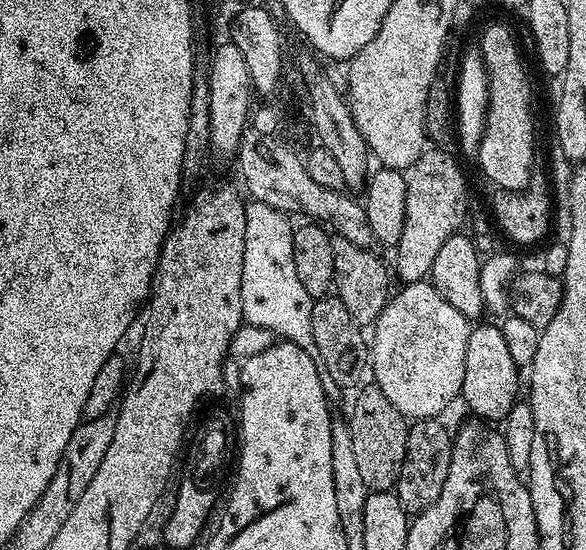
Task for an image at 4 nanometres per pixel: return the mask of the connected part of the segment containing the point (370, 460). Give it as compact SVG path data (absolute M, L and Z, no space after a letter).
M376 385L362 388L354 399L347 424L353 437L353 449L357 452L357 470L368 492L392 490L405 461L408 420Z

